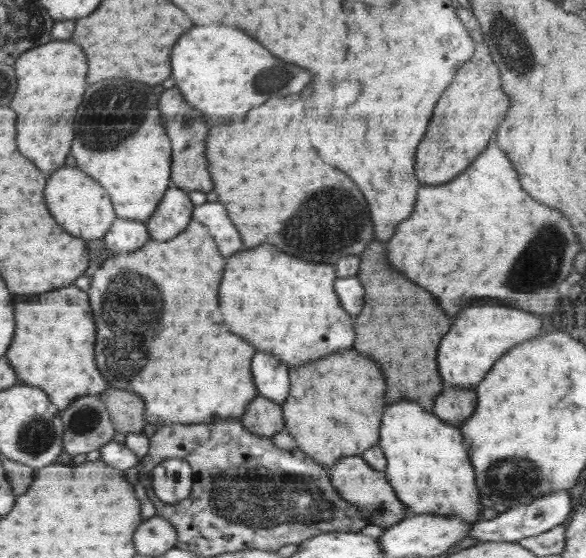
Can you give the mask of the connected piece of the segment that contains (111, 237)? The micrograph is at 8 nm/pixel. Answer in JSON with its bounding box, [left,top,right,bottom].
[103,217,150,255]

